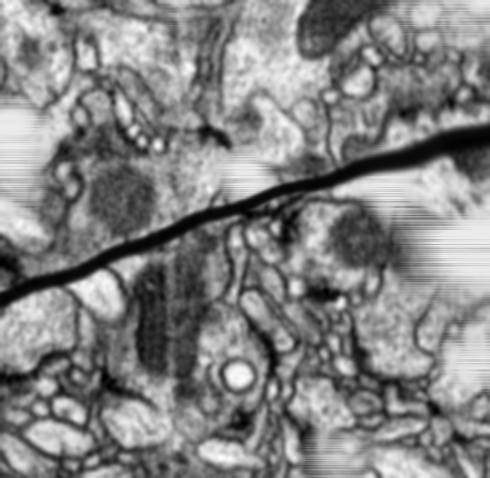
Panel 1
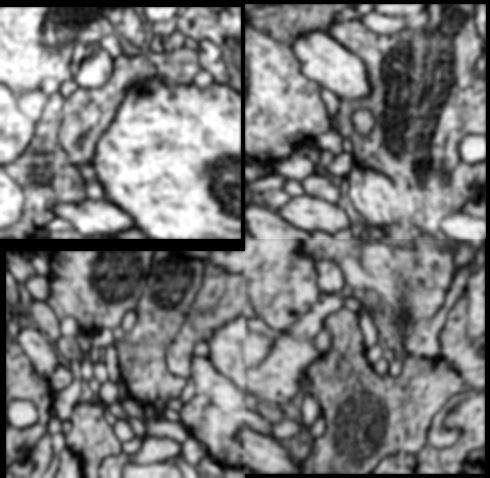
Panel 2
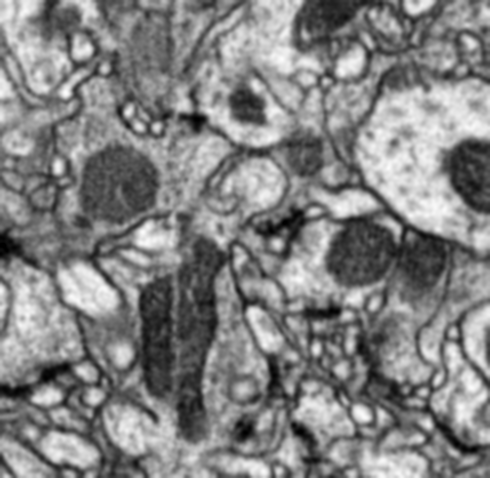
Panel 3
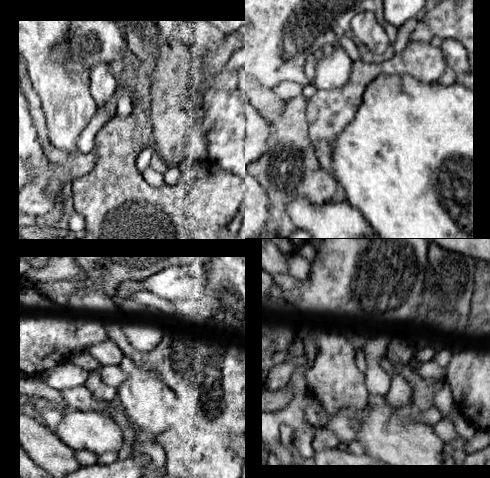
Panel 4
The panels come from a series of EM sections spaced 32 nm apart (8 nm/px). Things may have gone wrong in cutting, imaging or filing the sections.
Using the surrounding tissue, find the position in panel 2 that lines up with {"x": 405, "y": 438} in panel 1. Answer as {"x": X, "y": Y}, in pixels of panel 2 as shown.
{"x": 161, "y": 460}

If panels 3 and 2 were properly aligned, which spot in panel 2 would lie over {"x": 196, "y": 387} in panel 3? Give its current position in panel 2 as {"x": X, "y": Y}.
{"x": 429, "y": 147}

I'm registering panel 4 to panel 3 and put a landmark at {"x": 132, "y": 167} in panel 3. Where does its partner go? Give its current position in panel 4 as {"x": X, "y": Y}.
{"x": 148, "y": 220}

